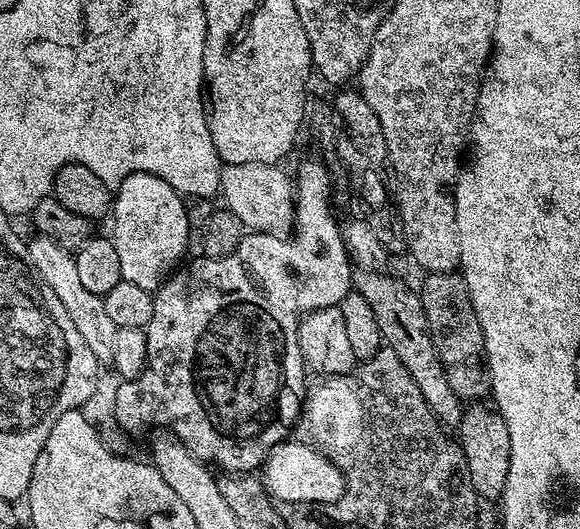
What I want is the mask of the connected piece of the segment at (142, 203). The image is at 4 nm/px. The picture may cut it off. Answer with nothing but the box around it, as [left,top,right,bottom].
[110,172,188,294]

